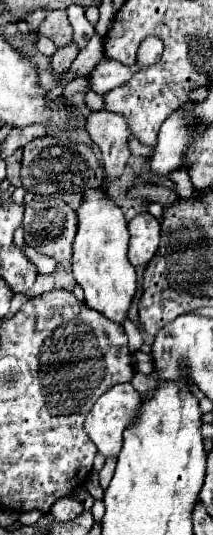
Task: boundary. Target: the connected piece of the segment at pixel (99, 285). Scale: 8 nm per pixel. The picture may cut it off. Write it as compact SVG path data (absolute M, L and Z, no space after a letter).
M90 188L76 210L78 232L74 238L72 274L84 290L84 300L112 322L122 322L136 292L136 272L128 262L128 228L122 210L114 204L110 194L100 188Z

